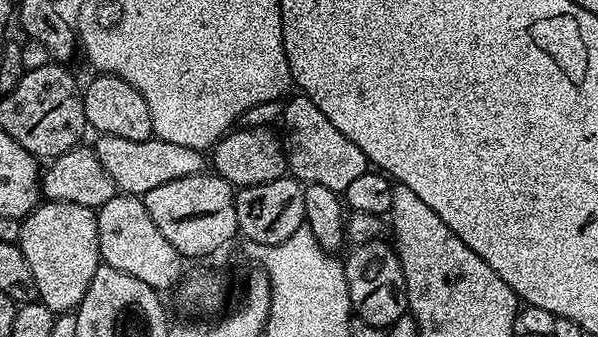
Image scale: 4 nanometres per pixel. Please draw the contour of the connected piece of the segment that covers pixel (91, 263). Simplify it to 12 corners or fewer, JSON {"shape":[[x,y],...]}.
{"shape":[[39,203],[17,243],[40,303],[73,313],[102,259],[95,209]]}

